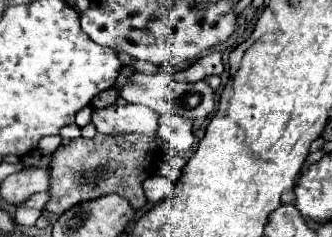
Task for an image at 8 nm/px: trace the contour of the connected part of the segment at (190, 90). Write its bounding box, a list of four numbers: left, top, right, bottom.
[121,72,215,120]

